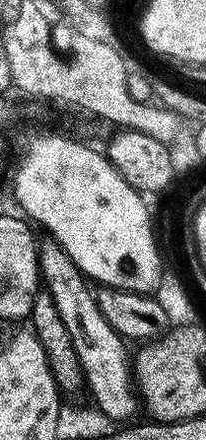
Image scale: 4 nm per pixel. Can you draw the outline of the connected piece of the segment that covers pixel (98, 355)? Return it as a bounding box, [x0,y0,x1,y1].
[39,238,141,421]

